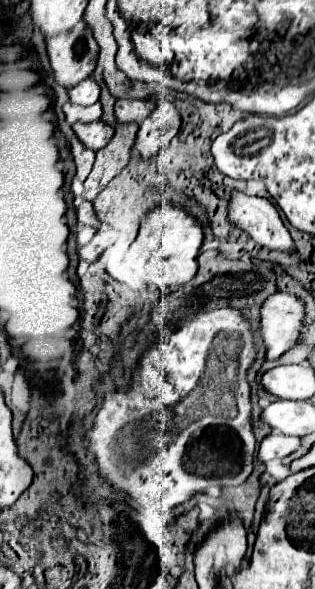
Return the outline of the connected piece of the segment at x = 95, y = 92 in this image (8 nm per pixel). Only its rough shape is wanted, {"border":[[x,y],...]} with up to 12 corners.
{"border":[[90,76],[70,90],[74,104],[94,104],[100,86]]}

